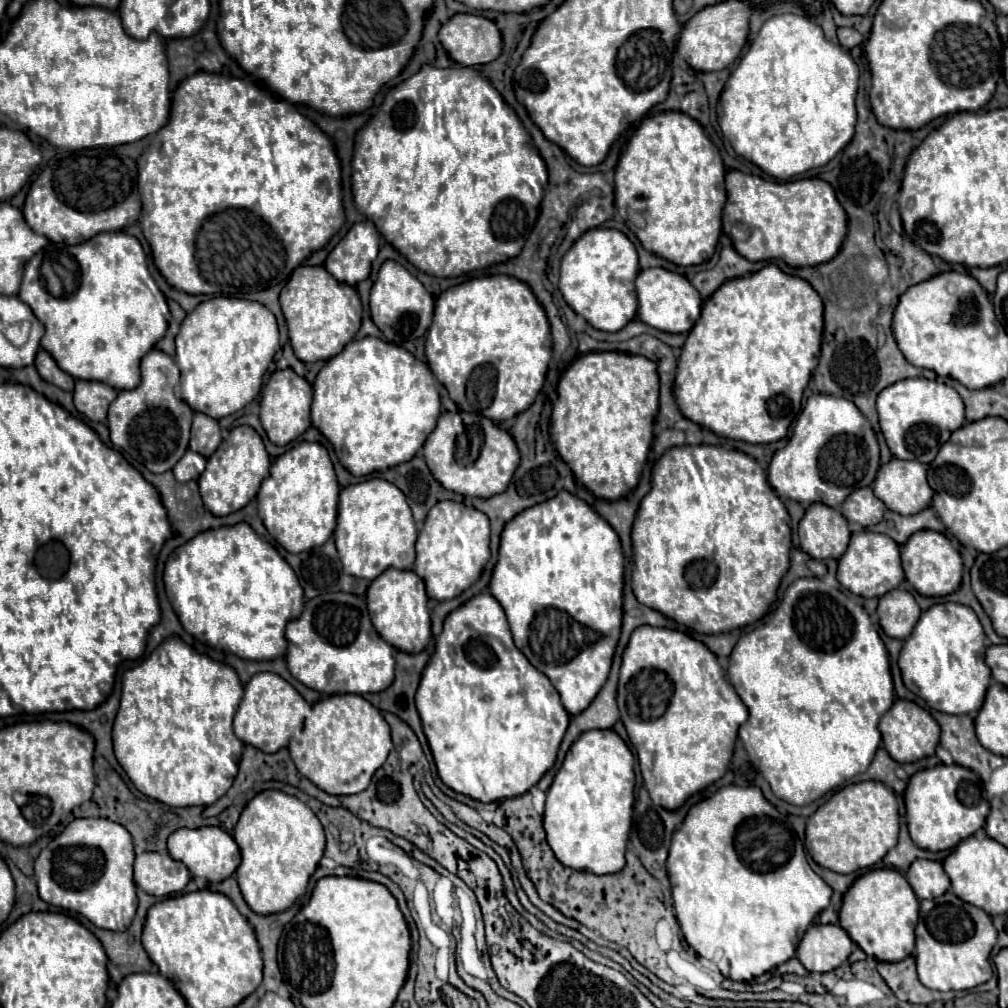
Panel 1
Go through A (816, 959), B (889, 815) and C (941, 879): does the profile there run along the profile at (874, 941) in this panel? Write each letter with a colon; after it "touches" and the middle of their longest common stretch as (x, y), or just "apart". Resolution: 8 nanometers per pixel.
A: touches (847, 934)
B: touches (869, 868)
C: touches (911, 887)

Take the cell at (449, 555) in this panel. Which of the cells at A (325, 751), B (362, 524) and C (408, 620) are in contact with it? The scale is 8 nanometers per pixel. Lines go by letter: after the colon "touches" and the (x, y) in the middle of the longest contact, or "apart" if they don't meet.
A: apart
B: touches (414, 548)
C: touches (423, 581)

